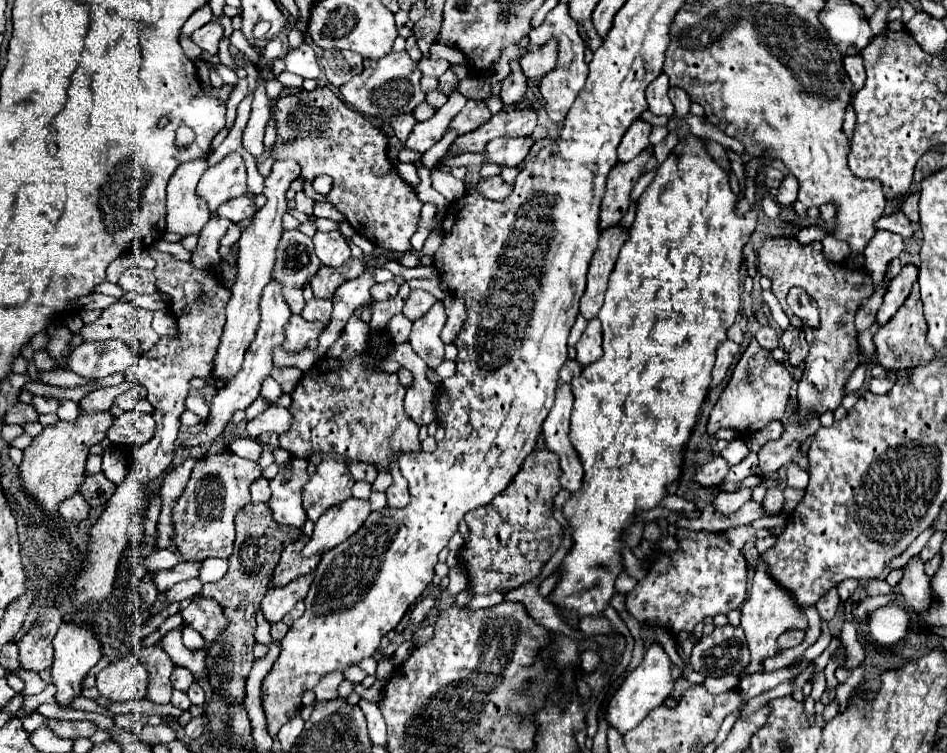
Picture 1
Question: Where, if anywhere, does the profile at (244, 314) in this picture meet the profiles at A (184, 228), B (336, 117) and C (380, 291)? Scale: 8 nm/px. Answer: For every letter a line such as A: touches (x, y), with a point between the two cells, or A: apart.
A: apart
B: touches (296, 162)
C: apart

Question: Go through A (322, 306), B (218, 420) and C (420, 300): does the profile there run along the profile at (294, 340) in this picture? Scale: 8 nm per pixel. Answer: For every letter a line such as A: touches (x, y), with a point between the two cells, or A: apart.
A: touches (312, 321)
B: touches (284, 327)
C: apart

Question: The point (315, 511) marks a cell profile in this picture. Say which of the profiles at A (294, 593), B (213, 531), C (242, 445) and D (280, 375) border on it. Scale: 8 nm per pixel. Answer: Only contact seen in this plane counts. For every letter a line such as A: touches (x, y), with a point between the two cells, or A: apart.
A: apart
B: apart
C: apart
D: apart

